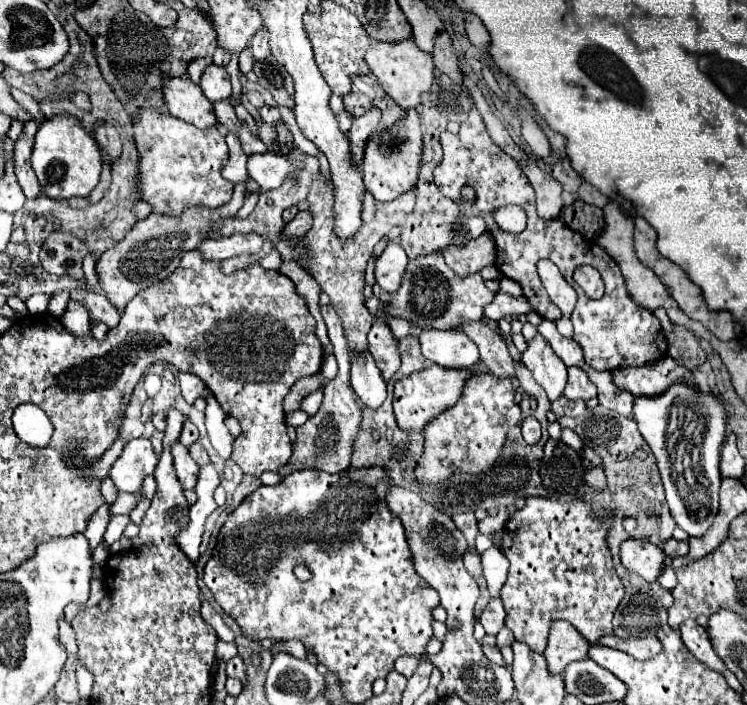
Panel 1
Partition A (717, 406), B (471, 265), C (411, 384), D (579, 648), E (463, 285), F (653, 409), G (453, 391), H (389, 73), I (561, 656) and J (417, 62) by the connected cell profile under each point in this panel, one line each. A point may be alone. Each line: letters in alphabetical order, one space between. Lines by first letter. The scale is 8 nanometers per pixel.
A F
B
C G
D I
E
H J

